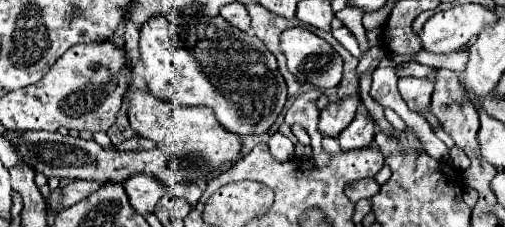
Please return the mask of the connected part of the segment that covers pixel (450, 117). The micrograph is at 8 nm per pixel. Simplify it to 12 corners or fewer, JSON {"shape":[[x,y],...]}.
{"shape":[[439,69],[431,111],[469,159],[479,113],[457,75]]}

